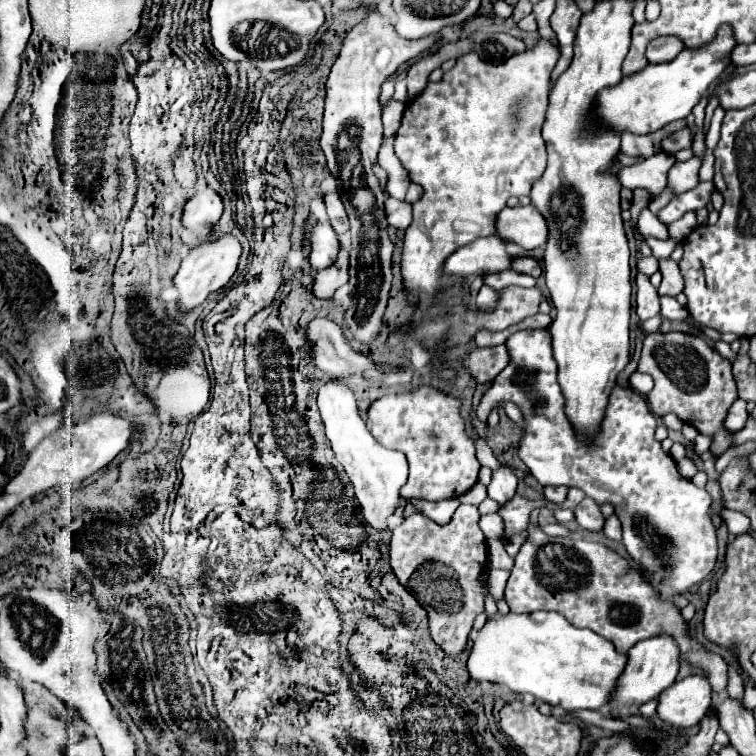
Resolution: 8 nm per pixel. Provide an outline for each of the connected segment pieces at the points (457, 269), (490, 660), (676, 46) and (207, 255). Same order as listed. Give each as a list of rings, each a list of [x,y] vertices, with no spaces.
[[[486,236],[478,238],[456,252],[452,252],[442,270],[448,276],[482,276],[492,272],[502,272],[510,268],[512,256],[506,250],[506,242],[502,242],[498,236]]]
[[[544,610],[530,614],[496,612],[488,616],[486,624],[478,630],[466,668],[470,676],[478,682],[482,680],[502,682],[516,694],[532,694],[534,698],[540,698],[552,706],[560,706],[566,712],[574,712],[582,708],[588,710],[604,708],[614,690],[616,676],[620,676],[620,672],[626,666],[626,660],[628,660],[626,654],[618,654],[610,640],[594,634],[592,630],[580,630],[572,626],[558,612],[544,612]]]
[[[656,38],[646,48],[646,58],[650,64],[670,62],[684,50],[684,44],[678,38]]]
[[[230,234],[224,236],[224,238],[218,238],[214,242],[206,242],[206,244],[200,244],[196,248],[192,248],[190,254],[182,260],[178,274],[174,276],[174,286],[176,286],[178,294],[180,294],[178,296],[178,312],[180,314],[192,312],[194,308],[202,306],[204,300],[210,294],[214,294],[216,290],[226,286],[228,280],[232,278],[232,274],[236,272],[240,254],[242,254],[240,242]]]

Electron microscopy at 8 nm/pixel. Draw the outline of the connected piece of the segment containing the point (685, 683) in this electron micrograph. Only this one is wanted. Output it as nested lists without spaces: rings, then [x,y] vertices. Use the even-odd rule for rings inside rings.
[[[700,674],[674,682],[658,698],[658,718],[672,728],[696,726],[710,708],[710,692],[708,680]]]

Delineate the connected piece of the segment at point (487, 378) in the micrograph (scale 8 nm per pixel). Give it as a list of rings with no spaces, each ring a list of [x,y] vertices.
[[[506,346],[474,348],[462,358],[464,368],[477,383],[491,383],[508,362]]]

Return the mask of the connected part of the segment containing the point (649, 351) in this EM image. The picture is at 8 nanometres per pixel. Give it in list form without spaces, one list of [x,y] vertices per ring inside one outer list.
[[[656,332],[646,334],[642,354],[638,360],[638,372],[646,372],[654,378],[654,388],[648,394],[654,416],[676,414],[682,422],[694,426],[700,434],[712,434],[712,450],[718,454],[730,448],[730,432],[724,430],[722,422],[728,408],[736,400],[734,378],[730,362],[710,348],[702,338],[688,332]]]

